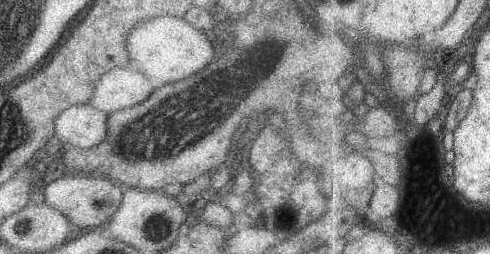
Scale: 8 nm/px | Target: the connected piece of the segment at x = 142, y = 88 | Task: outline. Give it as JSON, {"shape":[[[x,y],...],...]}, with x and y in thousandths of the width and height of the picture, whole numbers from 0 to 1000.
{"shape":[[[229,272],[216,280],[192,335],[192,374],[180,390],[180,413],[208,429],[212,445],[245,437],[294,398],[306,374],[310,343],[290,295],[269,272]]]}

